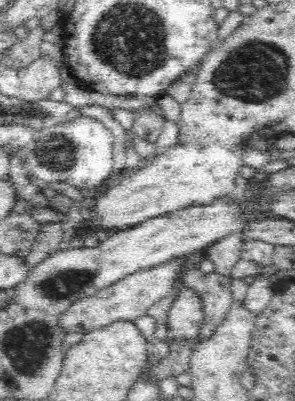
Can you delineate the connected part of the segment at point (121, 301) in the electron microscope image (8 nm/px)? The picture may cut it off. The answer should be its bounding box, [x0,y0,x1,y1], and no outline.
[57,258,189,334]

